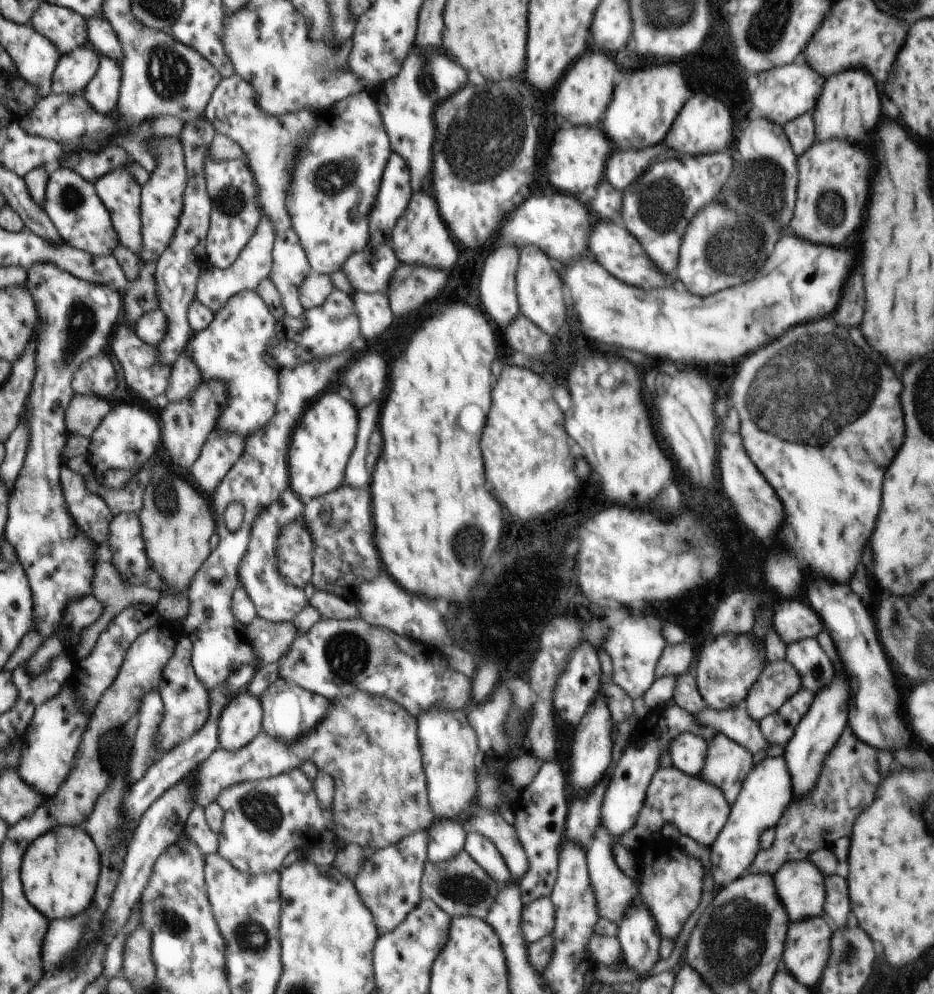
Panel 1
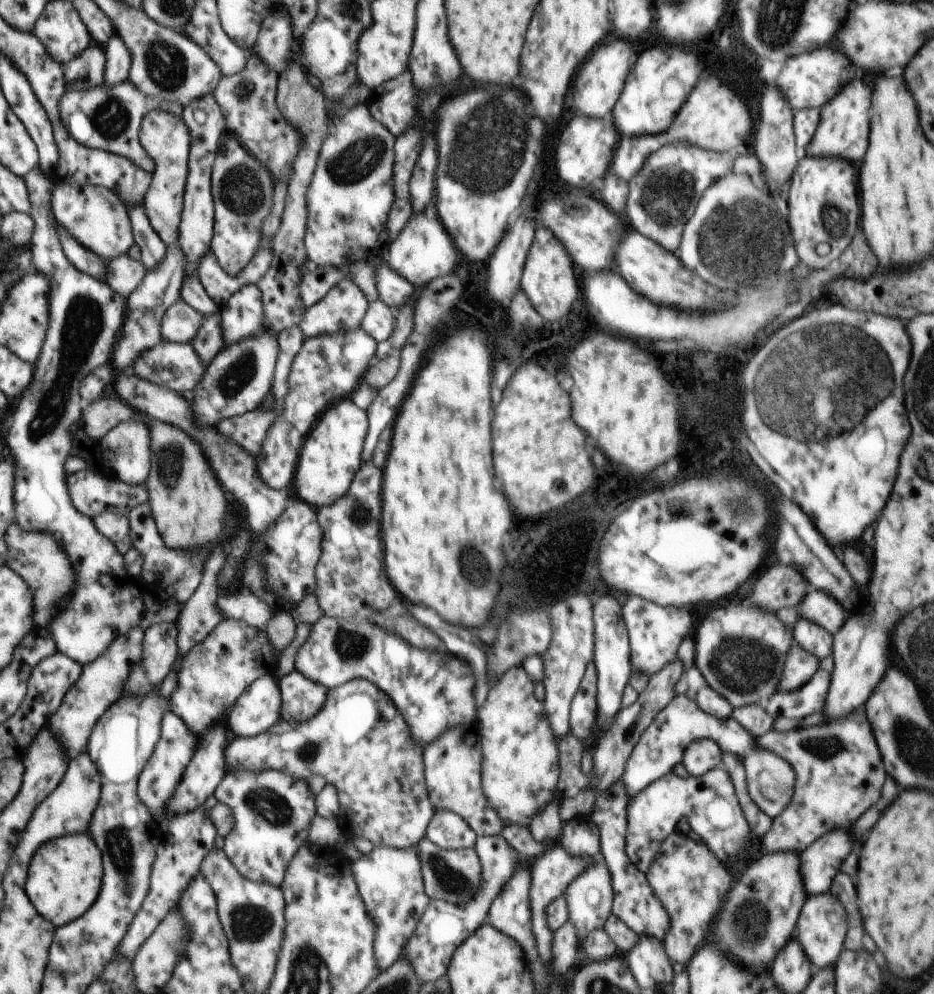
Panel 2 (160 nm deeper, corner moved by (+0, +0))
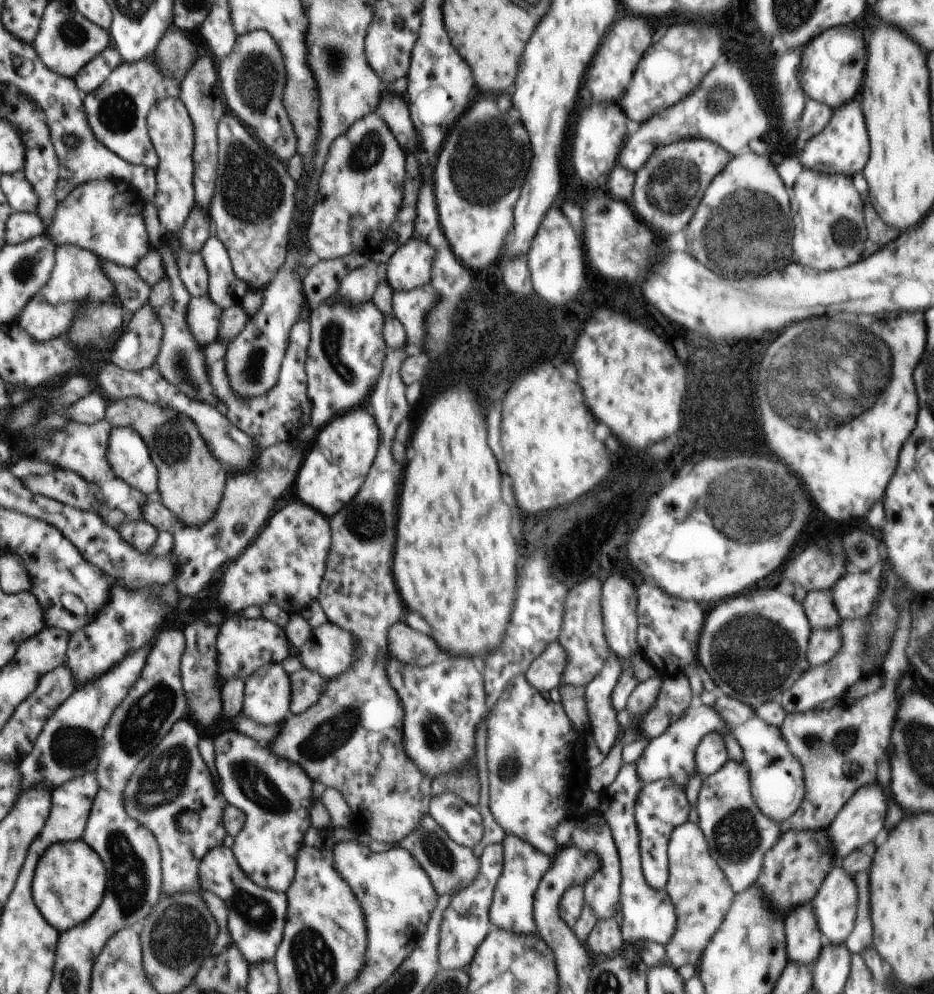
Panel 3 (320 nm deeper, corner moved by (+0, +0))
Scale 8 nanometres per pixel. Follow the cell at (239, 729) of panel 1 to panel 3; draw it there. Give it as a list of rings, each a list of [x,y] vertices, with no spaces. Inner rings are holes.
[[[282,663],[265,664],[245,681],[242,713],[264,726],[287,719],[292,687]]]

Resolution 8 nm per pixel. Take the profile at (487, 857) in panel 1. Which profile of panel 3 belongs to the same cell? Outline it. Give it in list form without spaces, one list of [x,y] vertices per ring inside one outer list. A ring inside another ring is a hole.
[[[503,844],[488,845],[480,859],[480,866],[476,878],[468,886],[458,891],[451,903],[445,908],[439,930],[439,965],[442,969],[466,970],[471,965],[475,950],[485,940],[492,924],[489,919],[489,908],[493,899],[493,892],[503,869]]]

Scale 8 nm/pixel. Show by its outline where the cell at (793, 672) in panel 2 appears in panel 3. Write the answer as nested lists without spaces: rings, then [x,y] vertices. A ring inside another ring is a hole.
[[[840,626],[831,629],[814,629],[809,638],[807,657],[810,667],[828,662],[842,646]]]

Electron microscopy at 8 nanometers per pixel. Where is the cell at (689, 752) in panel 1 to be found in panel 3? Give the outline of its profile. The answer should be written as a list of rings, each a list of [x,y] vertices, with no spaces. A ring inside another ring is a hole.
[[[708,733],[697,746],[695,763],[698,774],[714,774],[729,759],[725,737],[720,733]]]

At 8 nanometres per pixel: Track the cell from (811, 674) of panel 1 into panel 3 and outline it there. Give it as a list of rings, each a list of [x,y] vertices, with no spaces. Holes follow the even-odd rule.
[[[831,590],[810,591],[804,600],[804,610],[810,620],[811,630],[831,629],[841,624]]]

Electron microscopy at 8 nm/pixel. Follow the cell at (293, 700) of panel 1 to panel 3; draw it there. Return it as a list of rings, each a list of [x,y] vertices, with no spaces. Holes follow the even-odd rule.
[[[306,667],[290,673],[289,677],[292,687],[290,714],[299,715],[318,702],[328,680]]]

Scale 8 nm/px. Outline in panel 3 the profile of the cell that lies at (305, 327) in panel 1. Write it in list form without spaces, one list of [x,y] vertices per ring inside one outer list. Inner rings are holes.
[[[370,261],[346,274],[339,284],[339,297],[351,305],[370,301],[374,298],[375,288],[379,285],[381,278],[379,264]]]

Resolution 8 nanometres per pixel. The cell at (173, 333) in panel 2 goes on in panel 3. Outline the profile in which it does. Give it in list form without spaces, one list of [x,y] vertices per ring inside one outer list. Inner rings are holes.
[[[209,295],[192,297],[187,306],[187,323],[194,338],[203,347],[219,336],[223,308]]]

